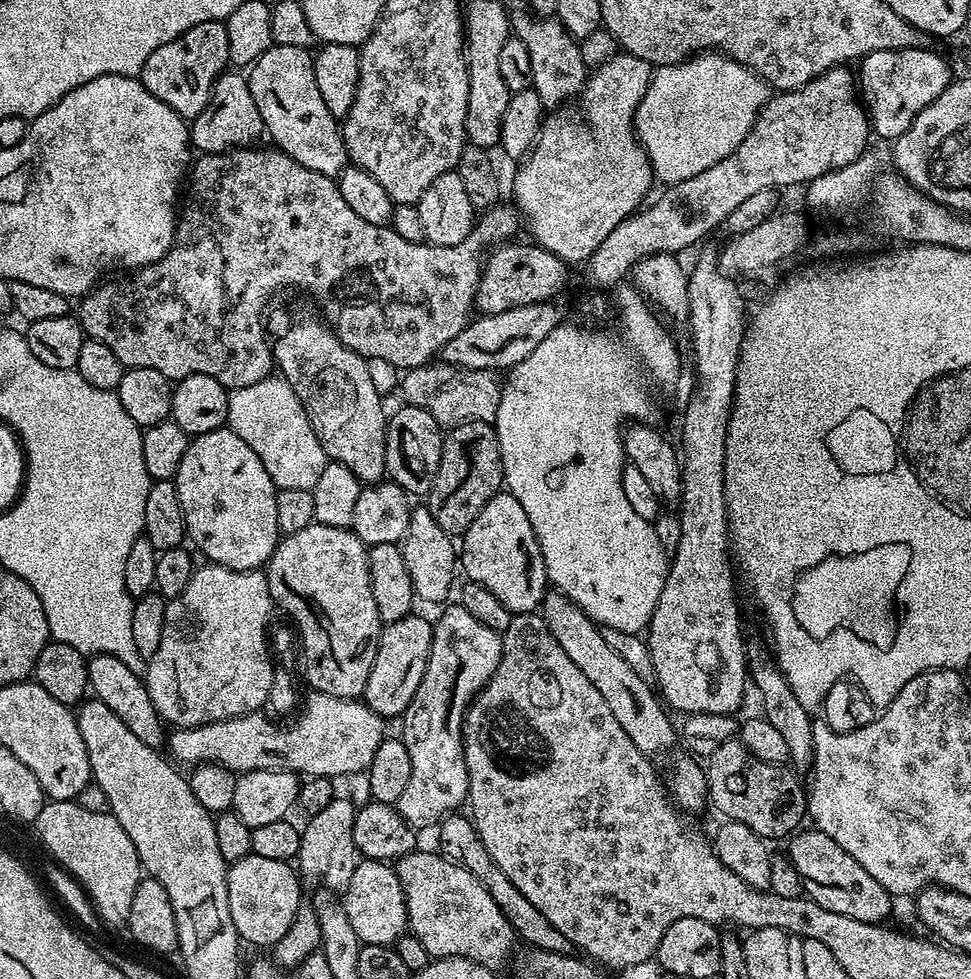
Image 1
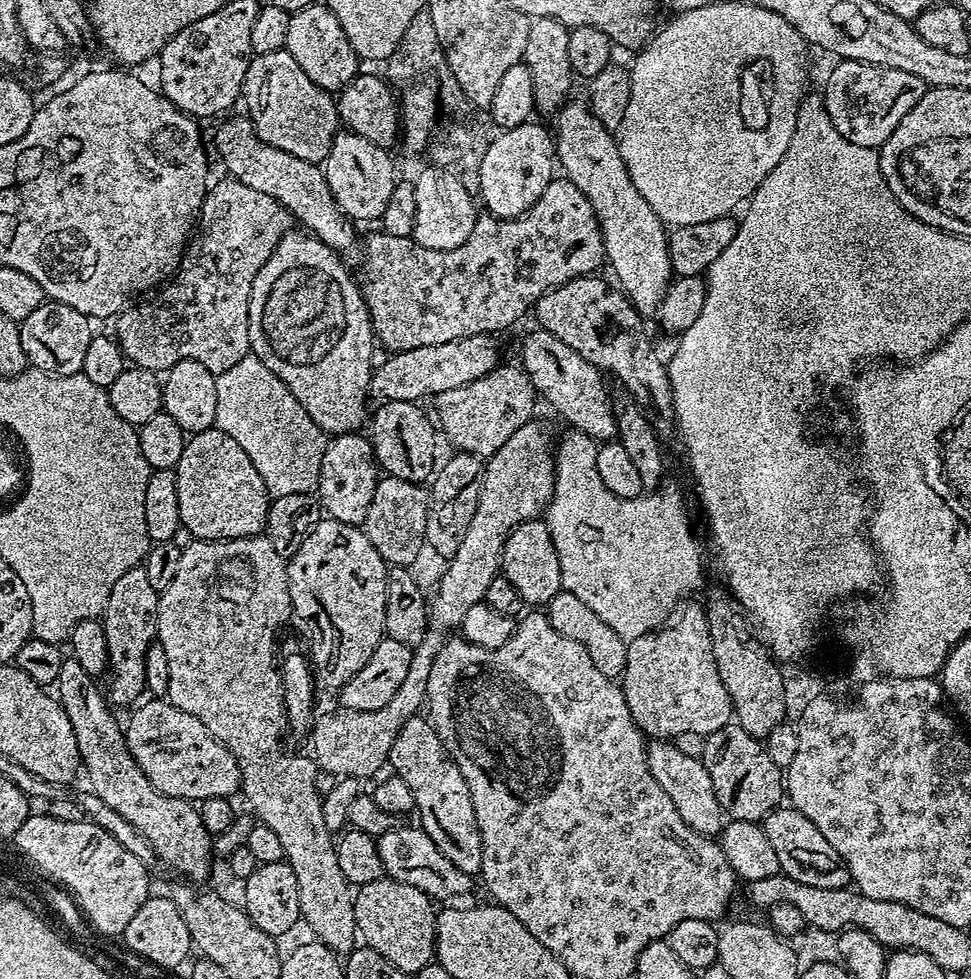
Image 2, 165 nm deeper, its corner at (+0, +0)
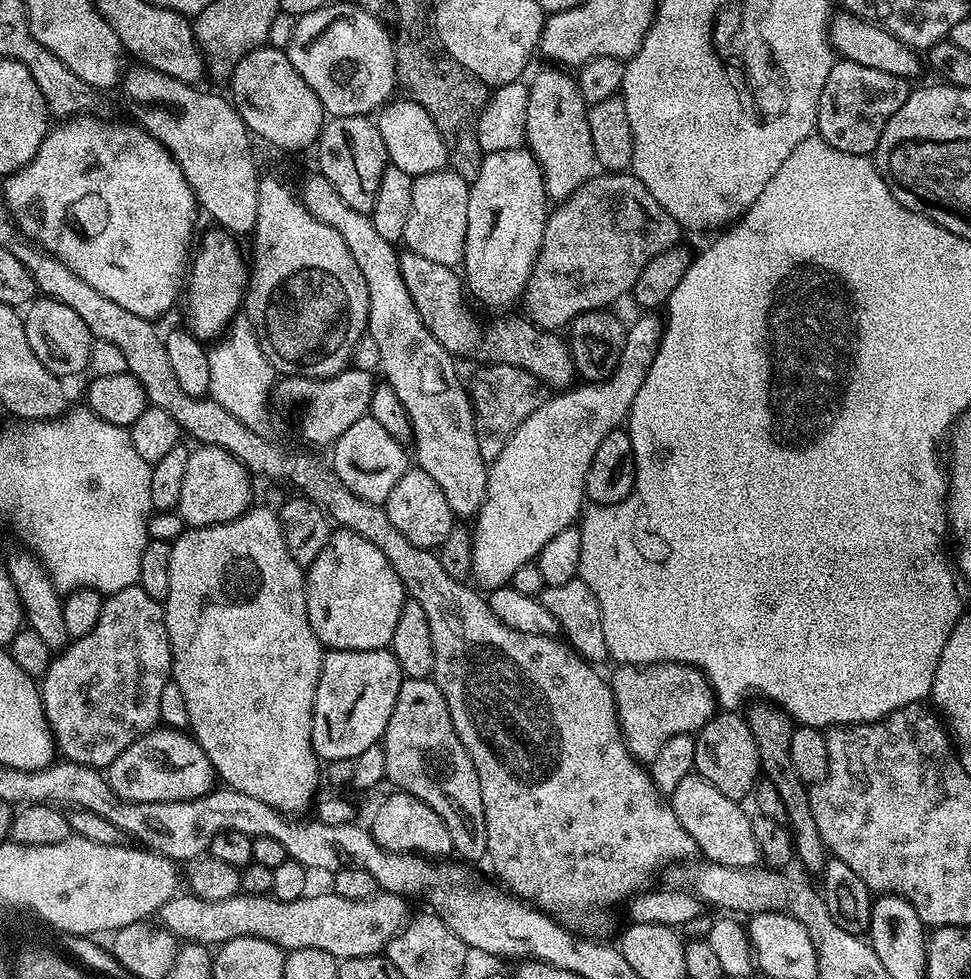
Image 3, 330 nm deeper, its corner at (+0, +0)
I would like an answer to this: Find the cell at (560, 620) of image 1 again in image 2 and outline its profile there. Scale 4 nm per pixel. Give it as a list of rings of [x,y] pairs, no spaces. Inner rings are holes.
[[[652,738],[647,741],[646,747],[650,774],[654,774],[654,782],[658,782],[662,790],[666,790],[670,802],[674,802],[674,810],[682,814],[682,822],[686,822],[686,826],[690,826],[695,832],[715,837],[724,827],[726,817],[714,794],[714,782],[710,782],[710,774],[703,759],[695,760],[682,754],[682,750],[678,750],[678,746],[671,739]]]

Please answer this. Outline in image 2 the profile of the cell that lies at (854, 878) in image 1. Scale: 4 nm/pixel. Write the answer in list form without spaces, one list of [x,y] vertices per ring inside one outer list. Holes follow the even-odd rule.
[[[781,806],[769,816],[764,817],[762,827],[770,846],[774,846],[774,854],[778,857],[778,866],[783,875],[794,878],[794,882],[802,882],[806,886],[822,886],[823,888],[849,887],[850,877],[844,867],[844,859],[826,842],[822,830],[806,818],[806,814],[791,806]]]

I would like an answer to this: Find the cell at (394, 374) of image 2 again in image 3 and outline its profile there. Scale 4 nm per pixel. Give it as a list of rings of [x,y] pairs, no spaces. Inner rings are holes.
[[[355,366],[326,380],[285,377],[275,385],[274,404],[280,407],[281,414],[287,416],[292,425],[297,426],[306,441],[328,446],[335,443],[354,422],[367,415],[377,383],[375,373],[358,370]]]

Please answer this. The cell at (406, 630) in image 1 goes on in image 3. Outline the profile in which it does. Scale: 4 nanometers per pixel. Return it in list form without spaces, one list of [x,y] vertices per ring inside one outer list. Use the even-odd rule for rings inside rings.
[[[388,648],[378,650],[328,650],[324,653],[318,690],[312,711],[312,748],[321,761],[355,760],[362,750],[370,750],[381,743],[390,714],[398,702],[398,690],[405,680],[398,658]]]

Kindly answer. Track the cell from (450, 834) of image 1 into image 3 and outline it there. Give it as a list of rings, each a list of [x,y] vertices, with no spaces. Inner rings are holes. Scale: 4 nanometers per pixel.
[[[405,679],[400,684],[398,690],[398,702],[394,706],[394,710],[390,714],[390,722],[386,726],[382,737],[382,747],[384,749],[384,775],[390,781],[393,780],[395,787],[402,792],[408,792],[414,798],[418,798],[422,802],[426,802],[426,806],[430,806],[430,810],[434,810],[434,814],[438,814],[438,818],[442,818],[442,822],[446,826],[446,830],[450,834],[450,842],[452,843],[452,852],[460,855],[461,861],[464,860],[481,860],[483,861],[488,855],[488,843],[486,842],[486,818],[482,810],[482,790],[478,786],[478,774],[474,770],[474,762],[470,762],[470,754],[466,754],[466,750],[462,746],[462,742],[458,738],[458,734],[452,725],[450,718],[450,710],[446,706],[446,702],[442,698],[442,690],[438,690],[438,686],[433,680],[409,680]]]

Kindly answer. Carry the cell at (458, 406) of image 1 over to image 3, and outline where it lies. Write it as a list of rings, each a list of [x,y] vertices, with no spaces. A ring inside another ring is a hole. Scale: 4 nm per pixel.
[[[492,364],[476,381],[470,384],[472,411],[476,417],[476,433],[478,434],[478,450],[485,462],[491,462],[502,454],[506,442],[538,410],[542,403],[542,385],[526,370],[515,368],[509,364]]]

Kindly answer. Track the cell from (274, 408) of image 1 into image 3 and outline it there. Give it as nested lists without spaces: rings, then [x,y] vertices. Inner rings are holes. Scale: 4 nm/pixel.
[[[237,315],[222,339],[208,348],[208,361],[210,362],[208,390],[211,399],[217,400],[227,412],[245,425],[256,426],[256,423],[267,414],[268,404],[270,408],[270,397],[274,392],[274,373],[266,354],[262,354],[262,346],[247,315]]]

